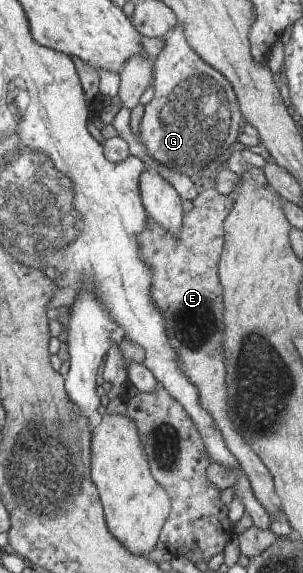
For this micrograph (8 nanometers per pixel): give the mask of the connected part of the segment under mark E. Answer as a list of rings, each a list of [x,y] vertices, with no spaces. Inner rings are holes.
[[[209,188],[197,193],[193,205],[184,219],[178,237],[164,231],[162,225],[158,225],[148,216],[144,231],[138,235],[138,243],[143,250],[140,255],[143,255],[144,263],[154,269],[156,307],[166,319],[166,331],[170,339],[168,343],[178,353],[180,369],[196,384],[202,407],[213,415],[212,419],[222,434],[224,443],[238,460],[250,481],[256,499],[271,513],[273,520],[273,516],[278,515],[281,504],[272,474],[246,443],[246,439],[236,431],[226,401],[226,365],[222,357],[222,334],[224,313],[228,307],[228,291],[220,275],[220,259],[226,245],[223,225],[232,208],[232,198],[222,195],[216,188]]]

